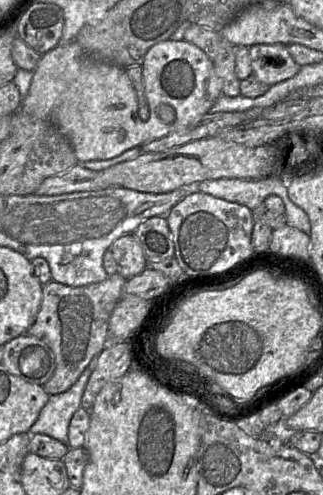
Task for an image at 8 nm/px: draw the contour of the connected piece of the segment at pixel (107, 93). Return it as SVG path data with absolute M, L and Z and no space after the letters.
M168 39L153 45L143 59L142 77L148 106L148 118L144 120L139 115L138 98L126 69L88 53L75 40L57 45L41 56L20 109L56 126L71 143L78 164L81 164L111 159L131 148L182 131L208 113L222 95L223 81L208 56L192 43Z

